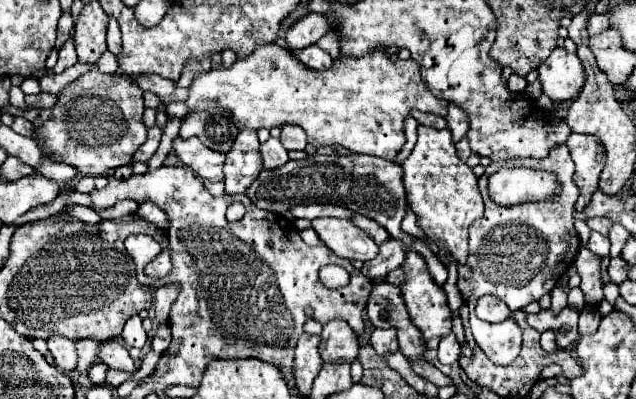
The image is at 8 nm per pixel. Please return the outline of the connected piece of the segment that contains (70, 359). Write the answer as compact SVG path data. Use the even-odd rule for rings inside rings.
M54 335L48 339L48 349L56 361L56 369L62 373L70 373L76 369L78 363L78 353L76 353L76 343L72 339Z

